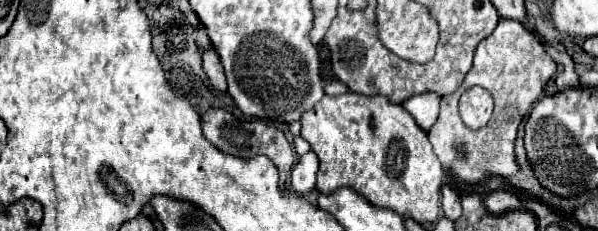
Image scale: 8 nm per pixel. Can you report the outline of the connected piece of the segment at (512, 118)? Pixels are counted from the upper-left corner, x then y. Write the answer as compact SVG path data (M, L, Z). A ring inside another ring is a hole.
M502 18L496 30L476 46L474 64L466 74L462 86L442 98L440 116L428 130L434 152L438 154L440 164L448 170L448 174L456 182L466 184L478 184L488 176L514 178L520 172L520 164L516 162L514 152L518 126L522 124L522 118L528 114L532 104L544 96L546 84L556 76L556 62L548 56L542 42L520 22ZM472 86L486 88L494 98L494 114L490 118L490 124L480 132L468 130L458 116L458 98L466 88Z

